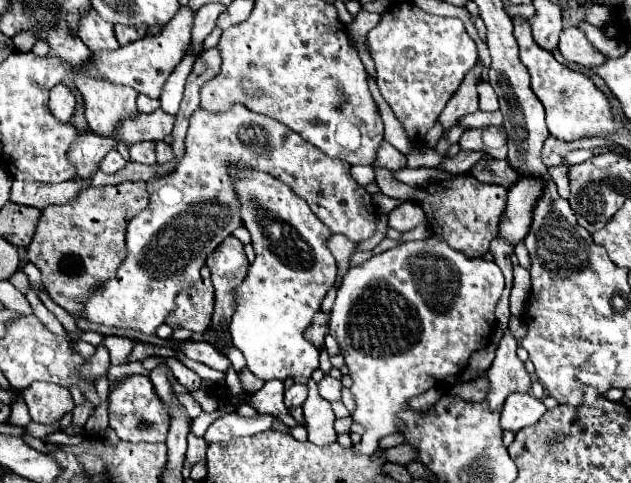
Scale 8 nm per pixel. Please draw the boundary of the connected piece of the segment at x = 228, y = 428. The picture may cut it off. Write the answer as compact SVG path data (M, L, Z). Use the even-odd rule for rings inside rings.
M236 411L234 413L228 413L228 415L222 415L218 417L204 433L204 439L208 443L216 443L216 441L228 441L228 439L234 439L234 437L240 437L240 435L254 435L254 433L260 433L260 431L266 431L270 429L272 421L276 417L272 415L256 415L256 417L240 417Z

